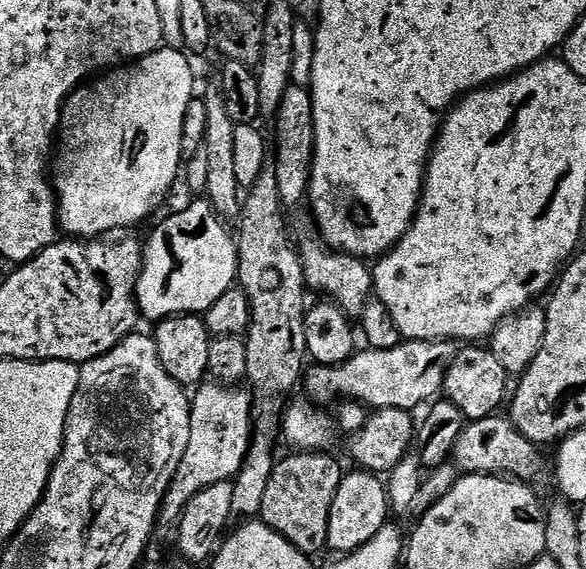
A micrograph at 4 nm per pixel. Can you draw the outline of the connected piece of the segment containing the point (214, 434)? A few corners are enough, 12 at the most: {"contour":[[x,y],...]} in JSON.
{"contour":[[199,385],[188,448],[162,499],[188,500],[235,478],[250,447],[251,395]]}

